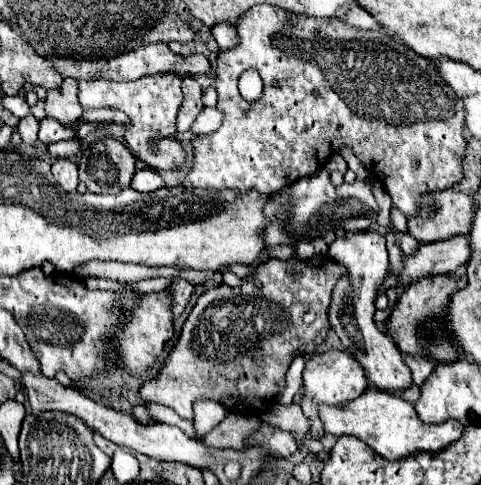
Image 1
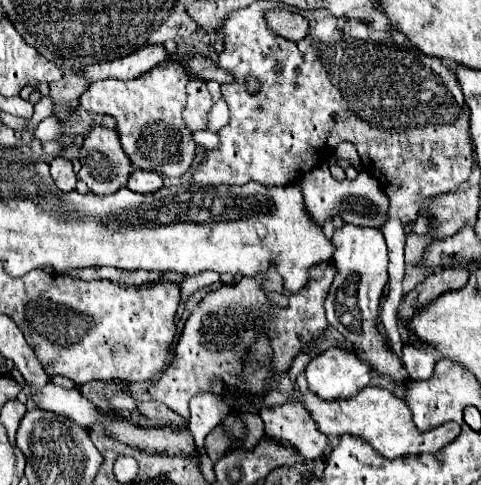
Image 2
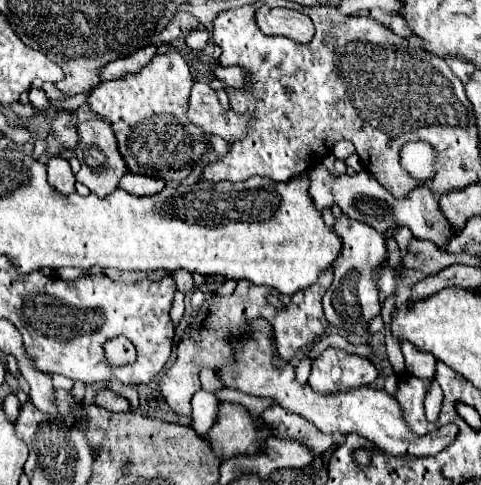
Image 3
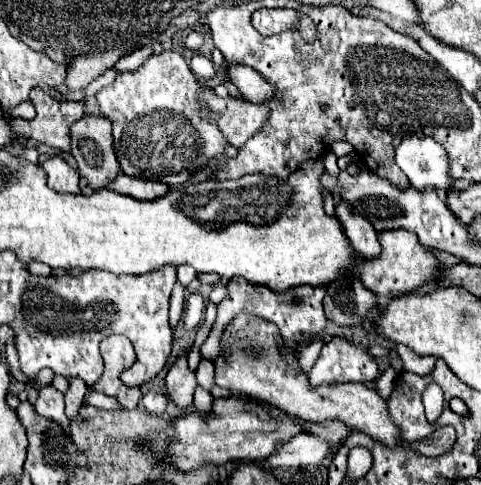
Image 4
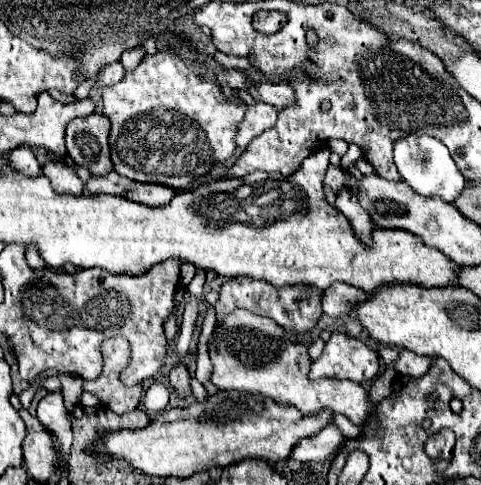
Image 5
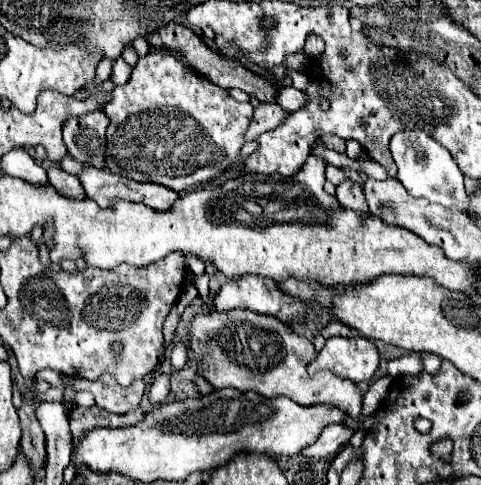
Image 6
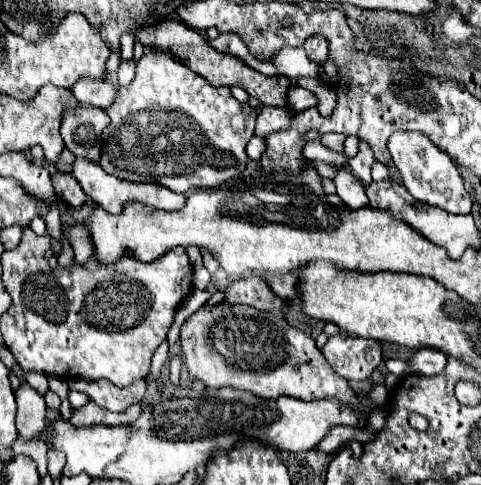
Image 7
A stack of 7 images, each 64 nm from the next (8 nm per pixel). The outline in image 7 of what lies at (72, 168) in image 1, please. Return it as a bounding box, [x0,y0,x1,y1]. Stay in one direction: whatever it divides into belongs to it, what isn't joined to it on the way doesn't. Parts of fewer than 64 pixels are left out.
[50,172,86,210]

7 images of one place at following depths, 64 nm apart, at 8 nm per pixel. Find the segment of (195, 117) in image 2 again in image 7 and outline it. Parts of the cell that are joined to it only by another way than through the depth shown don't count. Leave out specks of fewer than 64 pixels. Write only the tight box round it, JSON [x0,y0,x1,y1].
[254,106,290,138]

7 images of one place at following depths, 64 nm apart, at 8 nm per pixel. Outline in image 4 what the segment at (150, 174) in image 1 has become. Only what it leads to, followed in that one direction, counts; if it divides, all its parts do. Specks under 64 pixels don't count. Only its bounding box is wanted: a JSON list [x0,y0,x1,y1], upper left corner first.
[108,174,168,200]

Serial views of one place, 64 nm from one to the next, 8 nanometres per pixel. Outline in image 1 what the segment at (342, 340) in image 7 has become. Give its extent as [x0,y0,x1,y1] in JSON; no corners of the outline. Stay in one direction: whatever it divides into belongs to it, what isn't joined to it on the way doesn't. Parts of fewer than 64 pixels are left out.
[300,350,368,440]

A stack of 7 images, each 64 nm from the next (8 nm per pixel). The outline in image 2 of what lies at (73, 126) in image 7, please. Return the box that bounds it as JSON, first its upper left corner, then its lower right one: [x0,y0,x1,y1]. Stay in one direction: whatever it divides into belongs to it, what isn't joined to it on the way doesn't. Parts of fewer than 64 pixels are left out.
[78,126,132,196]

